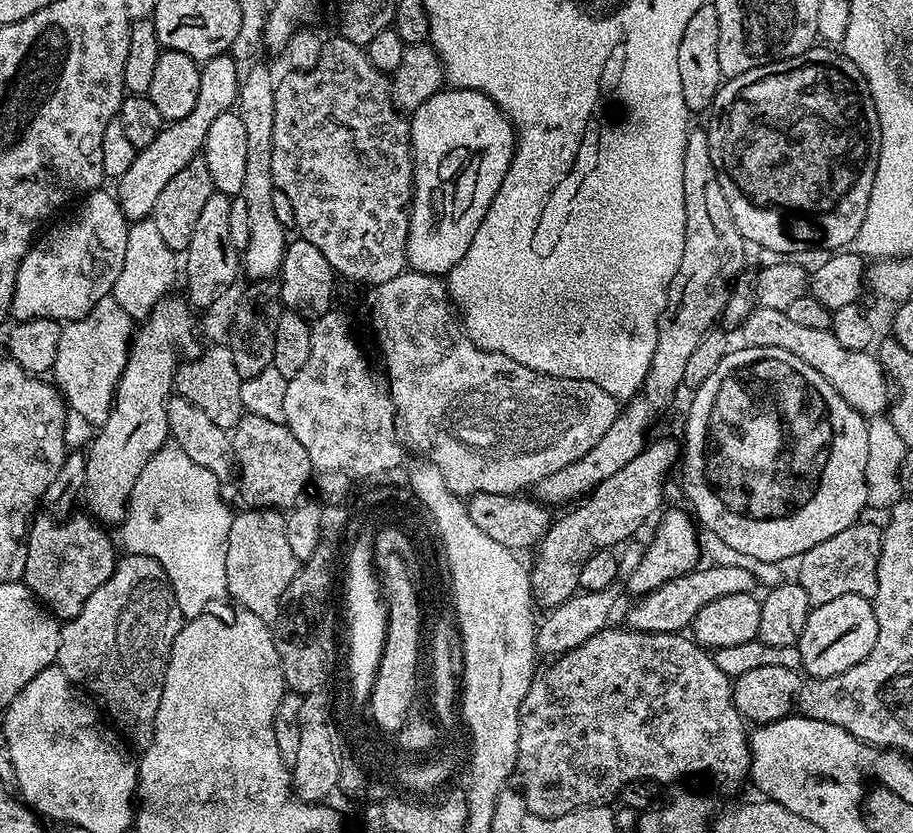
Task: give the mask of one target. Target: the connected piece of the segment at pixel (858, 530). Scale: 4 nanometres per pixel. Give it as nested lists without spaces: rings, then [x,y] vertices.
[[[864,523],[851,524],[846,530],[834,534],[834,538],[826,538],[826,542],[810,546],[810,550],[806,550],[798,558],[800,569],[797,570],[794,580],[802,586],[802,590],[806,590],[812,605],[842,598],[842,594],[875,597],[878,590],[878,558],[884,534],[879,523]]]

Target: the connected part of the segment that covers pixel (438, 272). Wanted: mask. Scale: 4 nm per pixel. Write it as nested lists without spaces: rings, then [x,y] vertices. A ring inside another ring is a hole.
[[[451,86],[426,98],[426,102],[422,102],[422,106],[413,110],[410,113],[408,129],[412,139],[412,207],[408,214],[408,268],[414,272],[444,278],[455,264],[462,262],[462,254],[466,254],[466,250],[470,250],[470,242],[474,242],[474,234],[478,230],[482,218],[486,218],[486,210],[490,210],[490,202],[494,202],[494,194],[498,194],[498,190],[502,186],[502,178],[506,178],[506,172],[510,170],[512,156],[516,153],[516,129],[508,121],[506,113],[486,94],[482,94],[478,90]]]

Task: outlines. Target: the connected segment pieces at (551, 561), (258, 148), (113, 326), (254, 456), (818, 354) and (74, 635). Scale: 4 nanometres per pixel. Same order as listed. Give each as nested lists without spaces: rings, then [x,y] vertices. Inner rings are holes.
[[[654,440],[642,449],[634,462],[626,462],[618,474],[606,478],[606,482],[599,484],[587,498],[568,510],[573,512],[557,515],[548,525],[548,533],[535,549],[536,561],[530,564],[532,598],[539,607],[541,604],[544,610],[551,610],[577,595],[580,567],[598,550],[612,550],[616,548],[615,544],[620,546],[631,541],[631,536],[652,515],[655,517],[661,511],[664,479],[671,468],[673,471],[677,467],[682,448],[677,441],[675,444],[672,440]]]
[[[257,62],[243,73],[240,81],[240,89],[236,95],[234,111],[242,118],[242,126],[246,130],[246,175],[242,182],[242,190],[239,196],[246,198],[246,214],[250,217],[250,242],[242,249],[242,272],[248,275],[249,281],[271,280],[279,277],[280,267],[284,261],[284,255],[290,243],[289,233],[278,222],[278,217],[274,214],[274,174],[270,170],[270,154],[274,150],[274,90],[276,80],[270,69],[264,62]]]
[[[111,294],[102,298],[102,302],[98,302],[98,306],[90,310],[90,314],[86,314],[80,320],[69,320],[62,327],[62,338],[58,341],[58,358],[54,362],[51,375],[67,407],[82,414],[92,425],[104,424],[110,414],[112,399],[116,397],[118,378],[128,361],[133,335],[134,321],[130,318],[130,314],[126,314],[126,310],[122,310],[122,306],[118,306],[118,302]]]
[[[241,416],[231,429],[232,445],[236,451],[240,496],[248,508],[275,508],[288,510],[301,499],[308,479],[313,479],[314,469],[310,454],[306,454],[302,442],[294,438],[288,425],[270,422],[270,418]]]
[[[759,306],[753,307],[739,326],[739,343],[745,348],[761,348],[762,346],[778,346],[778,350],[786,350],[794,354],[794,358],[802,358],[806,366],[814,366],[838,394],[855,412],[865,418],[876,418],[890,404],[890,381],[880,368],[879,359],[871,351],[854,352],[839,345],[831,330],[813,330],[795,324],[782,310],[770,310]]]
[[[125,555],[117,559],[114,574],[110,574],[110,578],[106,578],[106,582],[102,582],[102,586],[98,586],[90,598],[86,598],[80,613],[61,627],[56,664],[77,689],[100,696],[104,703],[103,711],[108,711],[116,719],[115,727],[129,741],[132,739],[137,749],[143,750],[152,743],[164,675],[174,638],[178,638],[181,627],[182,617],[166,570],[162,570],[154,558]]]

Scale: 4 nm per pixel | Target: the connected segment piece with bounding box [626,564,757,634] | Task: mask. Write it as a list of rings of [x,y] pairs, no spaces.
[[[716,564],[713,568],[697,567],[694,572],[687,572],[658,590],[648,592],[635,601],[636,605],[628,612],[627,627],[634,632],[675,632],[683,633],[693,623],[698,610],[714,602],[714,598],[726,598],[726,594],[755,593],[756,576],[740,564]]]

